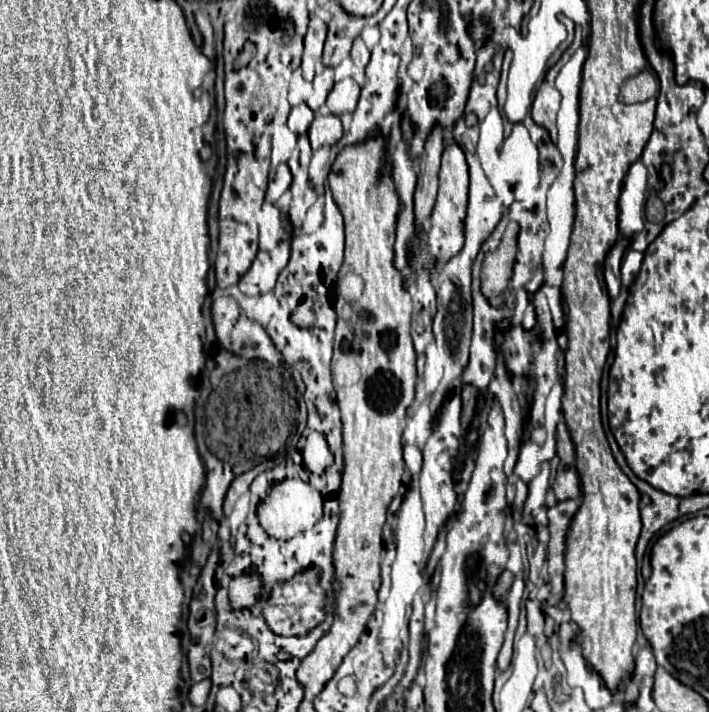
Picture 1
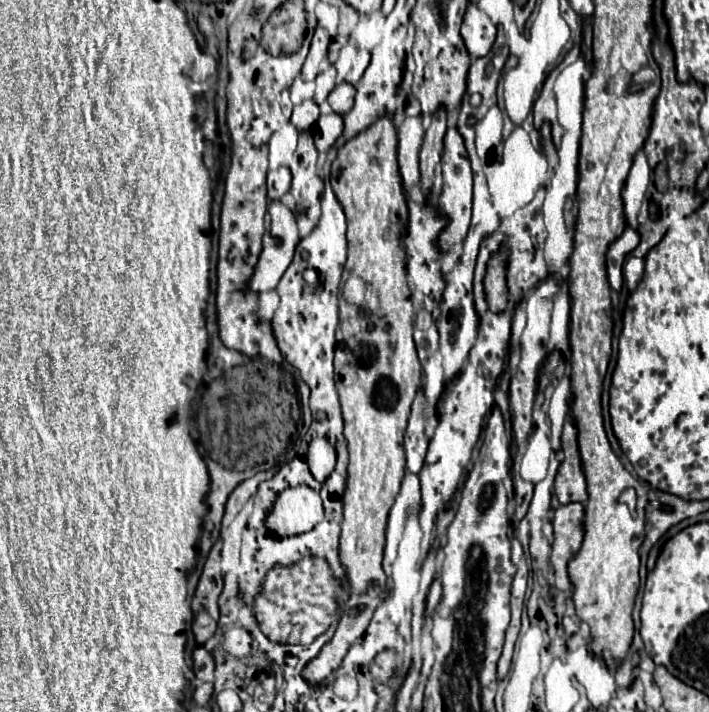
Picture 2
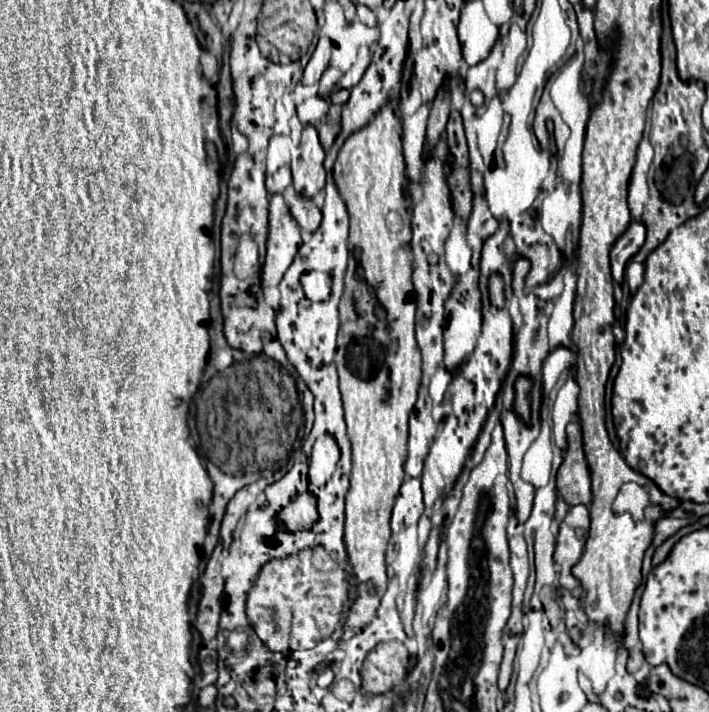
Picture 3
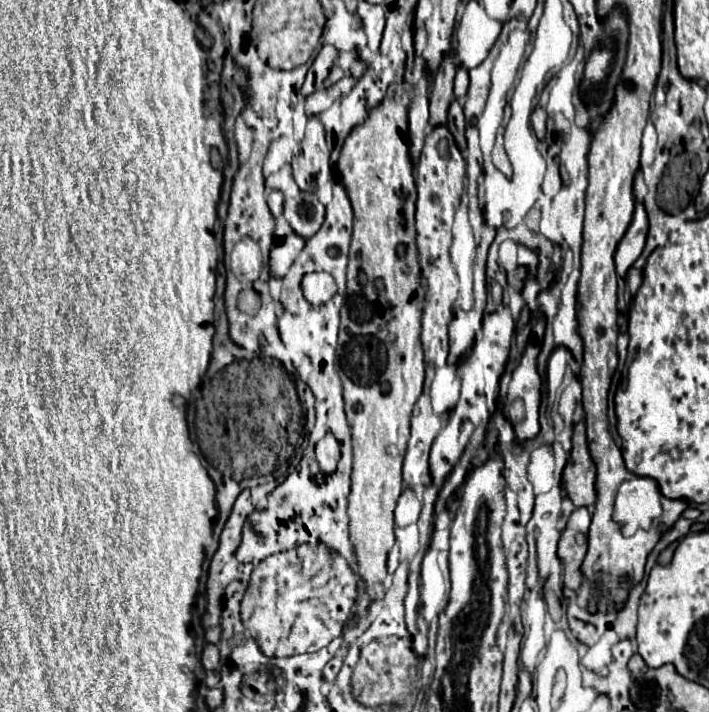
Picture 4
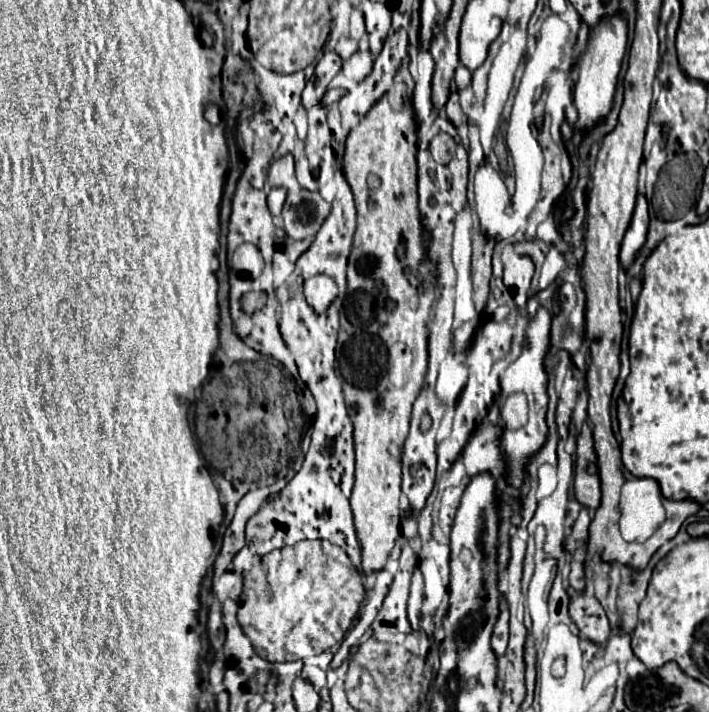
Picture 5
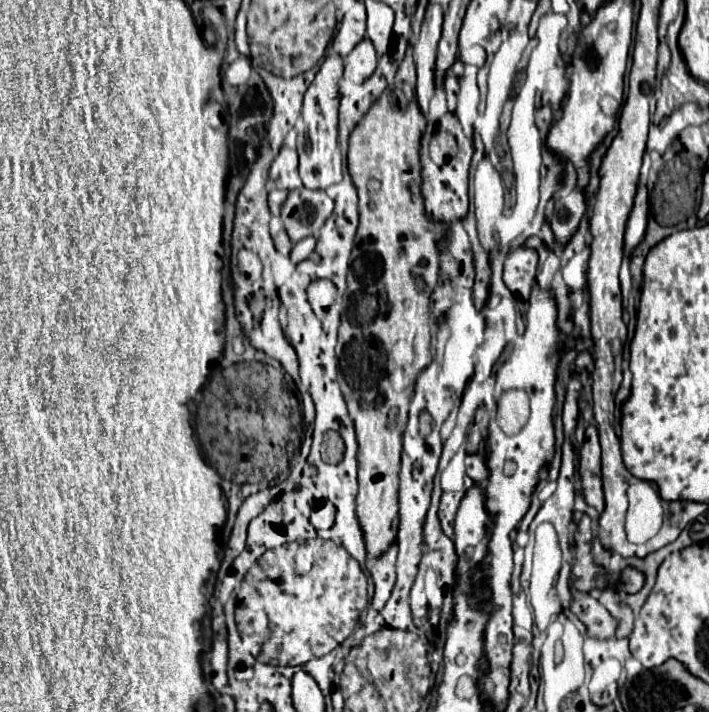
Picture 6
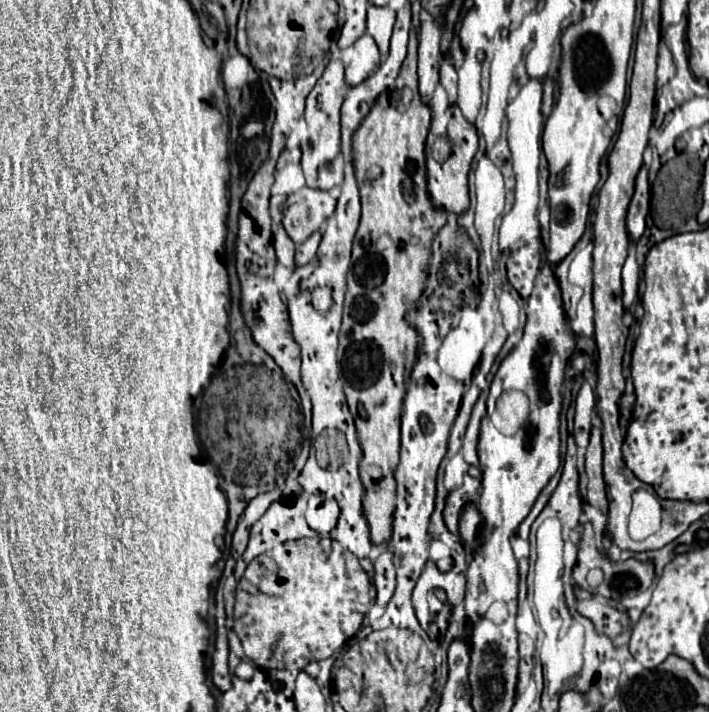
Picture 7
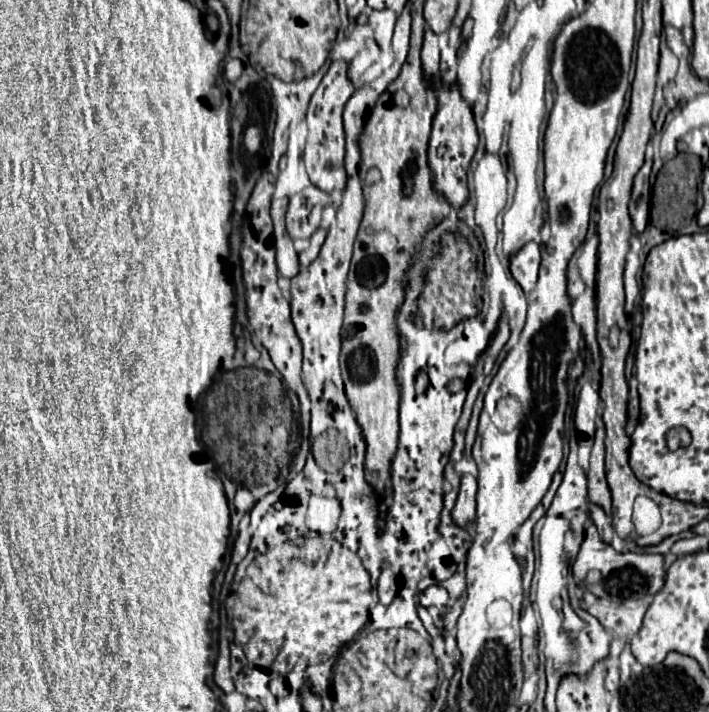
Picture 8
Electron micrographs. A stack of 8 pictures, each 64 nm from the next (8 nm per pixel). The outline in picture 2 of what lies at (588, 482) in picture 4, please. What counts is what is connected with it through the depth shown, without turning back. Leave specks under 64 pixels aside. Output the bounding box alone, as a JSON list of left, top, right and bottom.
[554,420,588,504]

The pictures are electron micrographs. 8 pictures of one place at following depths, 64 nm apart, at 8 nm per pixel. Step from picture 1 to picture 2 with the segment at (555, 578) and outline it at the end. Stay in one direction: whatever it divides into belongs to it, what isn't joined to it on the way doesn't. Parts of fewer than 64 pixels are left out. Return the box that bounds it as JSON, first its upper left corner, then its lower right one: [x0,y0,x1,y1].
[550,502,584,590]

